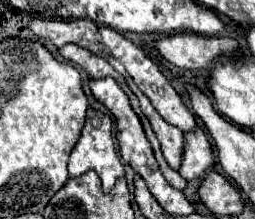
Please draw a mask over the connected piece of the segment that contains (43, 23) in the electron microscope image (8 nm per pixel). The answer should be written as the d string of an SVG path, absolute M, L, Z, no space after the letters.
M33 19L29 23L29 29L37 37L51 41L55 47L75 43L93 51L93 21L91 19L65 19L65 21Z

